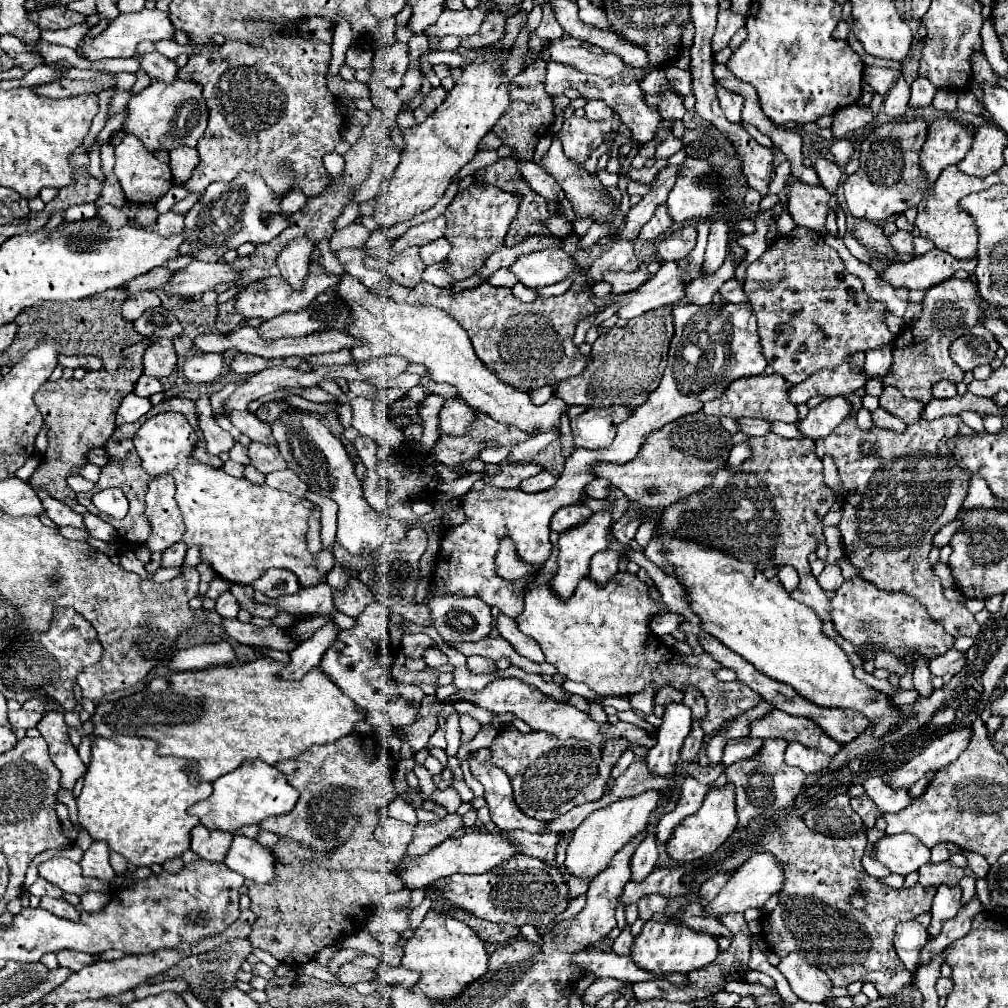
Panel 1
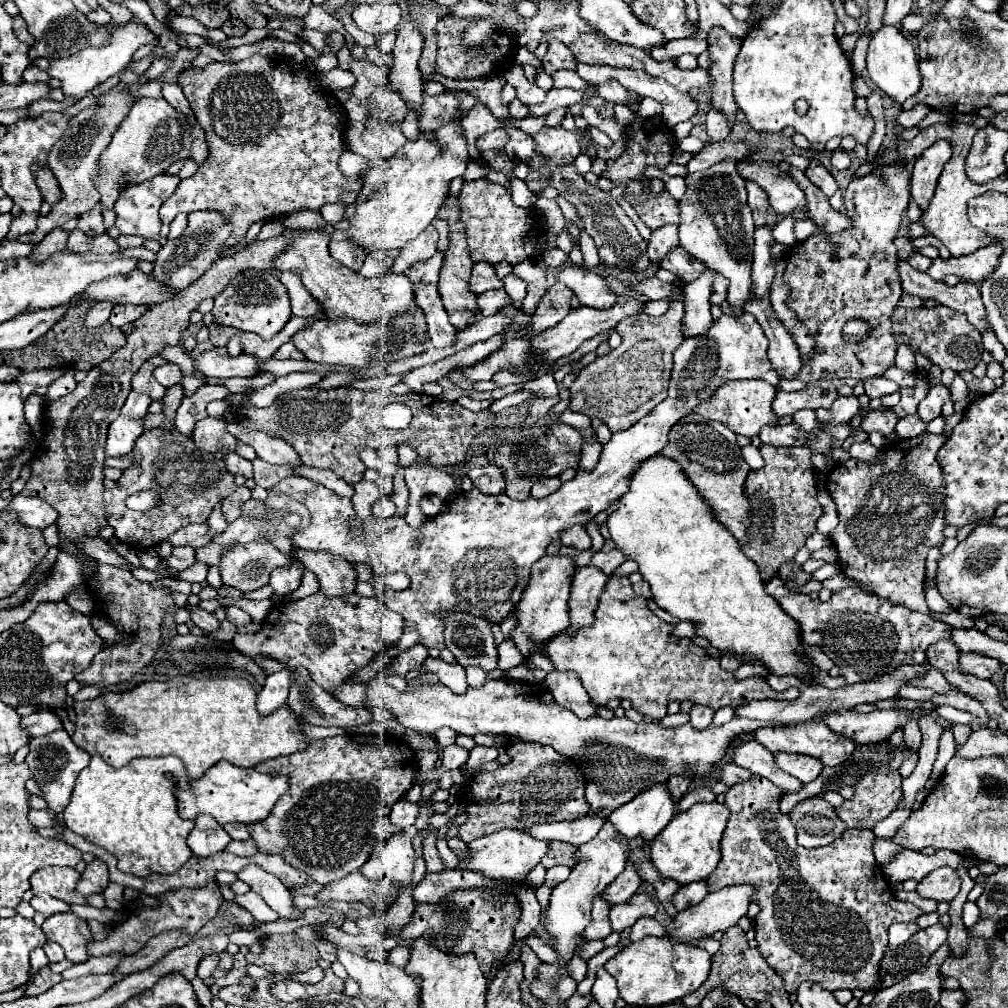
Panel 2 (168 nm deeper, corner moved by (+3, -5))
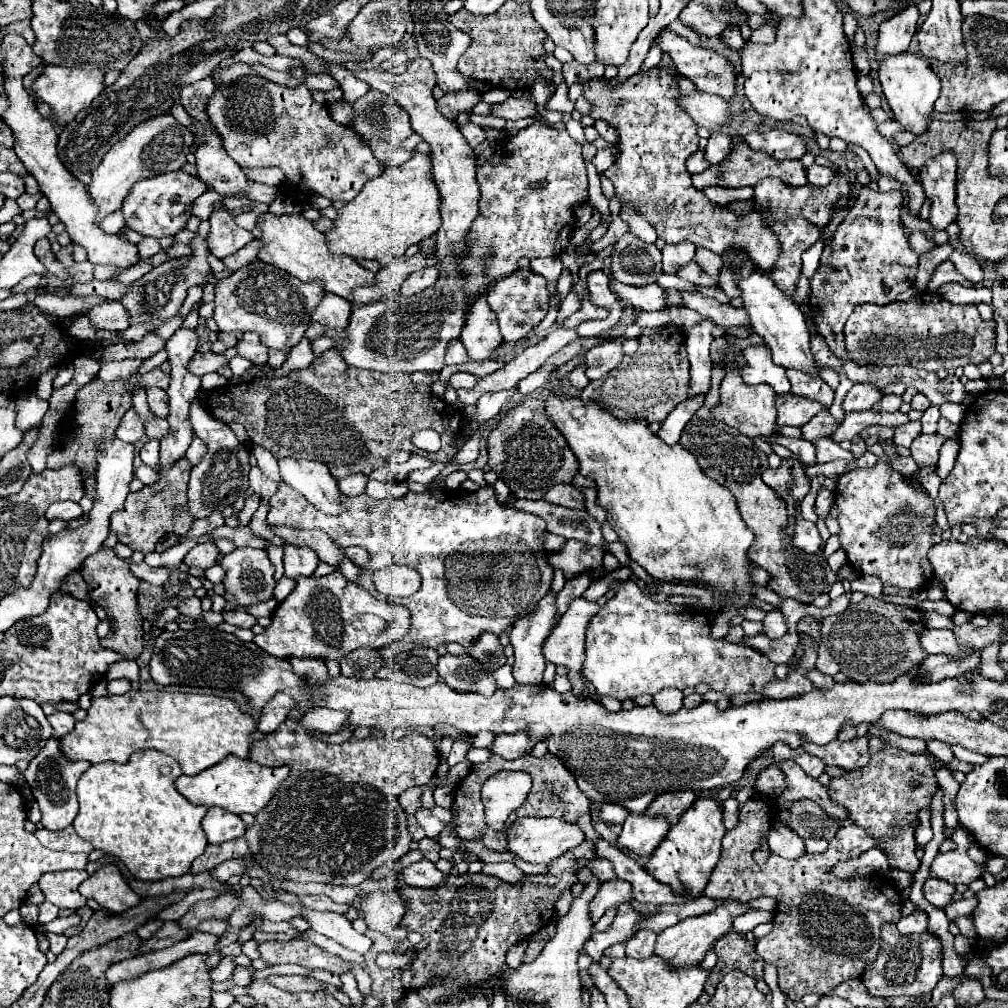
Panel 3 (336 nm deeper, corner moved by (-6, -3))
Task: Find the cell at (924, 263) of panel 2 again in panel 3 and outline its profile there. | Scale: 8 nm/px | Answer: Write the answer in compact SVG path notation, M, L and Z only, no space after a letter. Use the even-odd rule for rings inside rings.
M950 260L942 262L940 266L936 266L936 270L932 272L932 276L930 276L930 280L928 280L928 292L938 292L938 288L940 288L942 284L946 284L946 282L958 282L958 284L962 284L962 286L972 286L972 282L966 280L966 278L954 268L954 264L952 264Z

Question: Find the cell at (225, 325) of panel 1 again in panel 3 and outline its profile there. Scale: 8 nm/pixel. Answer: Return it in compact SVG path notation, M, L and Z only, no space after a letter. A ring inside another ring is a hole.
M218 332L218 340L212 344L214 352L224 352L230 346L236 346L238 340L242 338L240 332Z

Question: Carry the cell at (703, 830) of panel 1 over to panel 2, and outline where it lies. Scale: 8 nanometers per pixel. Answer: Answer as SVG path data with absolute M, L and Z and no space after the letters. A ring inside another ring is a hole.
M719 802L695 804L689 810L675 814L671 824L667 824L667 828L651 842L649 856L655 870L663 878L671 878L681 886L691 884L695 880L707 880L707 876L711 876L711 872L717 868L721 860L719 840L723 836L727 818L729 808Z

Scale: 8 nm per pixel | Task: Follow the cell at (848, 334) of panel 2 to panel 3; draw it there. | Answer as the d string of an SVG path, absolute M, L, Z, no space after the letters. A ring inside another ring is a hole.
M920 292L918 296L906 302L890 302L888 306L876 306L876 304L856 306L856 310L850 314L844 326L844 334L846 334L848 354L856 364L876 364L876 366L908 364L914 368L936 372L940 368L956 370L966 364L980 364L980 362L986 362L994 354L994 322L992 320L990 322L982 320L974 304L968 304L968 306L952 304L944 300L940 294L928 294L928 292Z

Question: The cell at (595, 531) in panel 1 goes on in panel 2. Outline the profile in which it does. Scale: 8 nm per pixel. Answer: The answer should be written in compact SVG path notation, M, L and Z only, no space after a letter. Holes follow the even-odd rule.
M543 556L539 558L533 568L531 568L531 578L529 584L525 588L525 592L521 594L521 602L517 604L517 620L519 626L509 634L509 638L513 640L513 644L517 646L517 650L521 652L523 660L527 662L531 654L541 652L539 646L549 642L553 636L559 636L567 626L569 626L569 610L567 610L567 602L569 602L569 592L571 592L571 580L573 580L573 572L575 572L575 562L571 558L565 556Z

